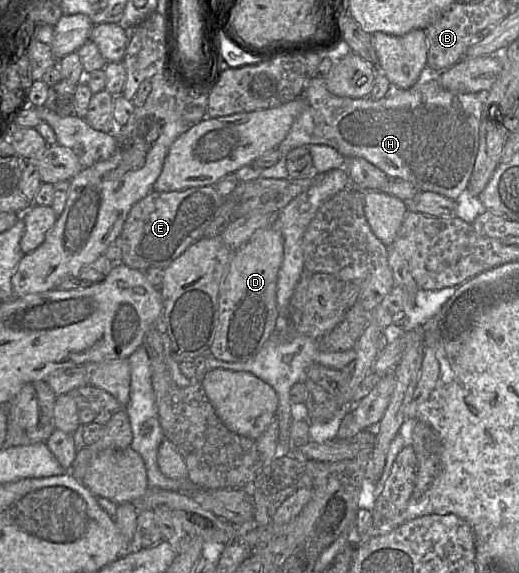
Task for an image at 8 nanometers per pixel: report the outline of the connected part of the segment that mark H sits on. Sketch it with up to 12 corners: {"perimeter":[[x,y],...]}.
{"perimeter":[[426,66],[378,100],[308,79],[260,177],[324,144],[456,201],[479,148],[478,93]]}

